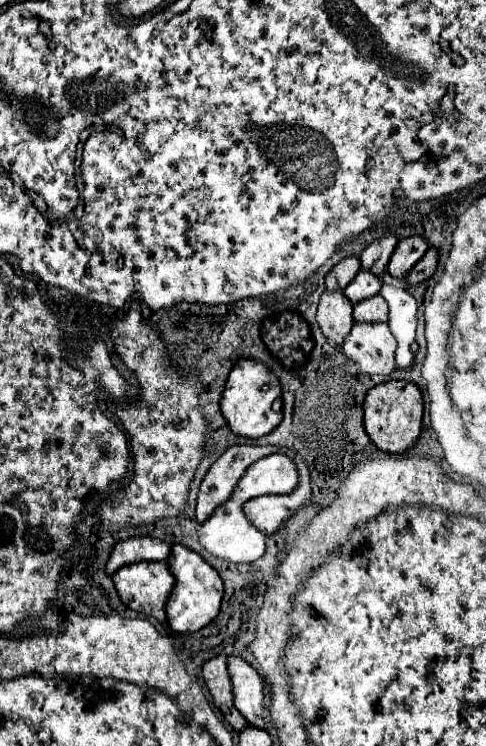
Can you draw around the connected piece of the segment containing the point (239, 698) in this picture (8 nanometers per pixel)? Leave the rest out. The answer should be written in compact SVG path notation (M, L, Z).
M229 655L227 661L233 683L235 707L253 727L265 729L265 683L261 675L247 661L235 655Z

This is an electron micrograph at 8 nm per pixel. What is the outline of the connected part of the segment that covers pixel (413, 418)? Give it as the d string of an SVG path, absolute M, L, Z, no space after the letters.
M389 381L373 387L363 403L365 411L365 431L377 449L403 455L407 453L421 435L421 419L423 419L423 399L417 385L409 381Z

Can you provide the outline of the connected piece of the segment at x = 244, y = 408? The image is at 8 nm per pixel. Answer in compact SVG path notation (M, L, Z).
M241 359L229 373L223 399L221 399L221 413L227 419L233 435L247 437L247 439L259 439L263 435L269 435L283 419L279 397L281 397L281 385L265 369L265 365L253 359Z

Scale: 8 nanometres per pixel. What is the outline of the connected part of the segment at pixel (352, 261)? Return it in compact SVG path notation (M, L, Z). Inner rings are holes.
M347 257L341 263L337 263L325 279L327 291L343 291L345 285L349 285L353 281L353 277L359 273L359 269L361 269L361 265L359 265L357 257Z

